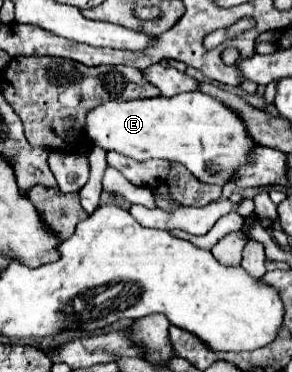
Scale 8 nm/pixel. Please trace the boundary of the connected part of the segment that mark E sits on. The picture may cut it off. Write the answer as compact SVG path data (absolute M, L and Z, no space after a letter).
M199 91L173 97L101 103L87 113L85 135L91 145L105 151L117 151L135 161L165 159L181 163L199 181L217 185L231 181L235 169L247 161L247 153L255 145L243 121L231 109Z

